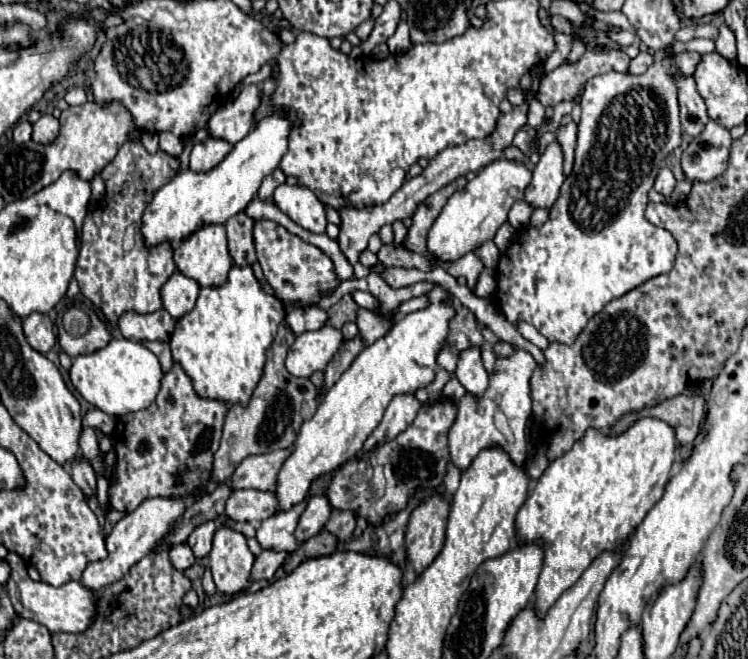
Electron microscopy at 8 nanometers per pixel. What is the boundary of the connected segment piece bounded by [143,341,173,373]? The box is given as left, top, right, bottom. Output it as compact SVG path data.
M144 341L143 345L147 347L149 350L151 350L158 357L163 372L167 373L173 365L173 359L169 344L159 341Z

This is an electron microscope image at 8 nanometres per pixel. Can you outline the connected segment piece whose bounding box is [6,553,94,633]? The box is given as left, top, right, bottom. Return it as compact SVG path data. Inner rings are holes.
M8 553L6 561L12 567L10 579L6 583L6 591L18 617L38 621L44 627L48 627L50 633L80 633L90 625L94 615L94 597L86 587L82 587L78 581L70 581L60 587L36 583L28 577L26 565L16 553Z

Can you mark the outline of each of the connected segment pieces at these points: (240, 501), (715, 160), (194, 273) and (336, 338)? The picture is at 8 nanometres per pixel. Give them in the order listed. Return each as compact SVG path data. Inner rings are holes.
M242 489L232 491L232 495L226 501L224 517L232 521L248 521L248 523L260 523L274 515L276 511L276 497L272 491L256 491L256 489Z
M710 119L704 131L694 137L682 153L680 163L684 177L692 183L716 179L728 165L730 145L732 137L728 129Z
M204 225L194 235L184 239L174 247L174 263L180 273L192 277L200 287L216 287L228 281L228 269L232 269L232 259L228 255L224 225Z
M332 325L298 335L288 351L286 369L296 377L310 377L314 371L324 371L342 341L342 331L332 329Z

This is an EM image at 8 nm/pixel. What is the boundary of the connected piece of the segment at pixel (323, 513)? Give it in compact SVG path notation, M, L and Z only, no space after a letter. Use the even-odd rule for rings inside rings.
M312 495L306 503L304 513L298 519L298 525L296 525L296 531L294 531L296 541L304 543L310 537L314 537L318 531L322 531L330 513L332 513L332 509L330 509L328 499L324 495Z

